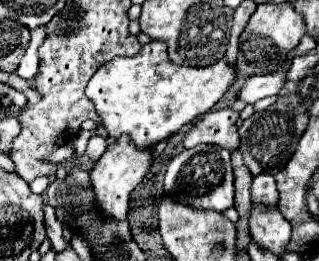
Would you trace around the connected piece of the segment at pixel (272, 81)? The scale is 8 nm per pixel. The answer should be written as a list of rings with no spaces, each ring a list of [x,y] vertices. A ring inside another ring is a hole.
[[[288,59],[286,67],[284,67],[280,73],[248,77],[248,79],[244,81],[244,85],[240,87],[238,99],[242,99],[244,103],[256,103],[256,101],[262,99],[262,97],[276,95],[276,93],[280,91],[280,87],[284,85],[284,79],[286,79],[286,71],[288,71],[288,67],[290,67],[290,59]]]

